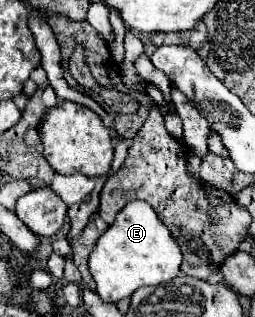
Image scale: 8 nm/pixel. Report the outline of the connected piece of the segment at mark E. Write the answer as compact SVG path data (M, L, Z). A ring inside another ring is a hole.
M130 201L118 215L116 221L100 235L88 267L96 281L96 293L104 301L120 301L130 297L138 287L168 283L180 273L182 253L170 231L160 223L158 215L144 201Z

